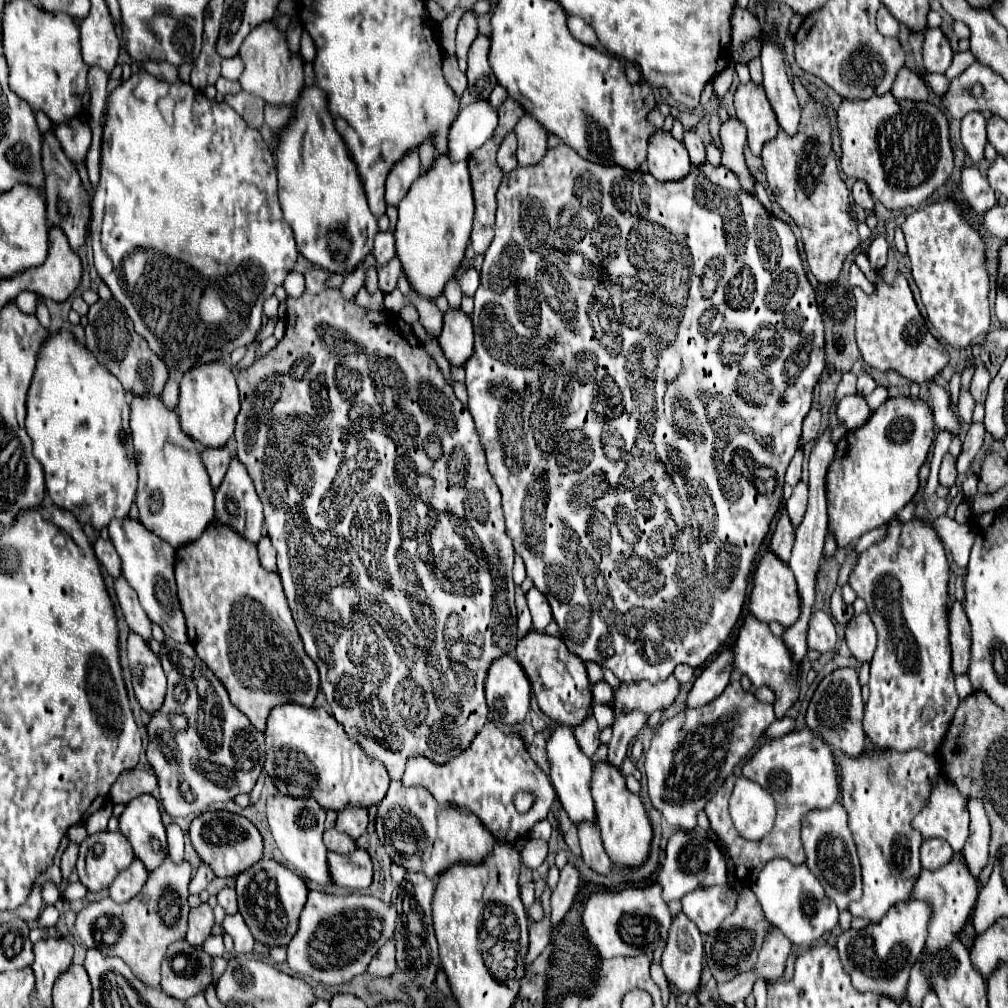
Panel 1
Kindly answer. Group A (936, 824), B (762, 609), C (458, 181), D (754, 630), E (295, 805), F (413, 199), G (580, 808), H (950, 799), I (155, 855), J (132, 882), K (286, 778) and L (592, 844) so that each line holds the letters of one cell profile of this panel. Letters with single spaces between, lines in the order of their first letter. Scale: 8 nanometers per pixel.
A H
B
C F
D
E
G
I
J
K
L

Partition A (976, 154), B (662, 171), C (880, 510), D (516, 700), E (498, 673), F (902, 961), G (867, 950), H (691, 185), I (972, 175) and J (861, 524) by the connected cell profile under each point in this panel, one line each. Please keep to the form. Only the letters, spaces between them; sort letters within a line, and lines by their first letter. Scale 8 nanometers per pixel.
A
B
C J
D E
F G
H
I

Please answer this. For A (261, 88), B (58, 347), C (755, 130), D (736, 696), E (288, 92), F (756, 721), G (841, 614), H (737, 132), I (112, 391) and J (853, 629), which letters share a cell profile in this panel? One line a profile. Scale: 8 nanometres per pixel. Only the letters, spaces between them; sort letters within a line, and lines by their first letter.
A E
B I
C
D F
G
H
J

